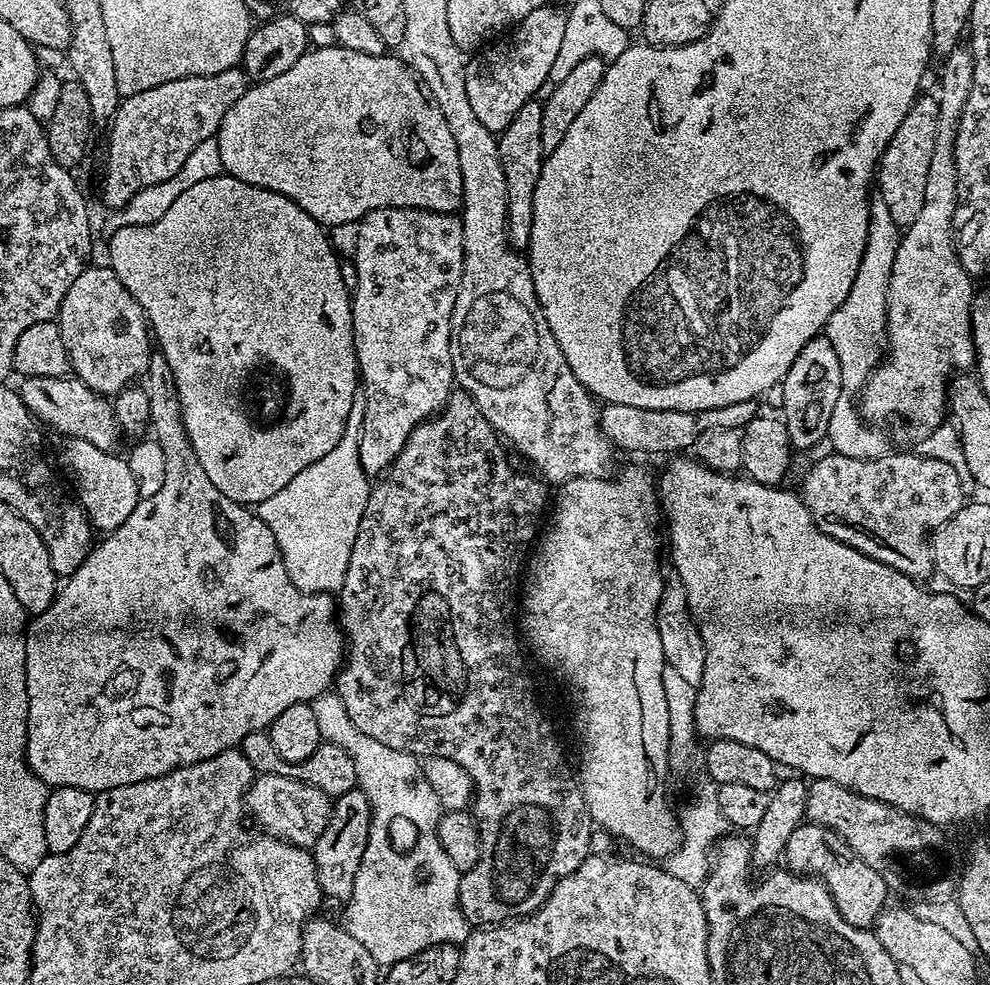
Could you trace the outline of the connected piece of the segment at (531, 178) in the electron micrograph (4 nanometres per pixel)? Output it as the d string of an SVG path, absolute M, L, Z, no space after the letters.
M539 99L528 100L499 133L500 161L506 174L506 194L508 195L508 245L517 250L527 249L530 242L530 226L534 222L534 188L538 186L538 174L546 153L542 150L542 110Z

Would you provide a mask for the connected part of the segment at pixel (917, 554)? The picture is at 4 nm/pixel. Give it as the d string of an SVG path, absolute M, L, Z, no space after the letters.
M912 452L873 460L827 454L805 474L802 495L822 534L924 582L934 572L931 535L964 507L966 489L946 462Z

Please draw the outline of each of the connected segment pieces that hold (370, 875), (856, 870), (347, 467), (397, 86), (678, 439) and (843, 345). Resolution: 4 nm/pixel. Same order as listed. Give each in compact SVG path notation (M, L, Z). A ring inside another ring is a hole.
M329 690L321 696L317 696L315 700L311 701L311 706L314 710L314 719L318 722L318 734L321 741L342 746L342 750L346 750L350 754L350 758L354 758L357 785L366 794L372 807L370 841L389 840L394 851L413 852L416 855L416 865L409 868L365 866L358 870L358 874L354 878L352 899L345 907L349 908L344 912L345 921L343 920L343 923L346 925L348 933L354 938L358 938L358 942L362 942L362 946L366 946L366 950L370 950L370 954L382 966L410 959L434 944L463 945L464 940L468 937L470 925L460 909L460 896L452 896L452 936L448 936L448 928L444 928L444 924L440 924L440 916L444 916L444 912L440 912L440 904L436 904L436 900L440 900L440 892L420 892L420 888L428 888L428 884L432 884L432 880L416 880L416 876L440 876L440 864L436 864L436 860L440 860L440 856L432 856L432 844L436 844L436 852L440 852L442 848L442 842L438 838L442 809L438 802L438 794L434 794L434 790L426 778L423 763L411 752L394 750L390 746L382 746L382 742L374 742L374 738L363 736L354 726L354 722L350 722L350 714L346 714L346 706L342 706L342 698L338 698L335 691ZM404 884L420 884L420 888L404 888Z
M802 823L790 834L790 842L786 842L782 860L787 871L795 872L801 876L819 878L828 892L834 898L838 910L850 922L859 928L871 929L879 921L885 911L884 899L890 896L890 890L878 874L878 870L870 870L864 860L858 860L851 854L839 856L828 845L825 829L819 824ZM788 863L788 864L787 864Z
M356 395L346 418L346 430L342 430L342 438L338 438L338 446L334 446L326 458L318 458L314 466L306 466L302 474L294 474L294 479L282 486L278 494L254 508L256 516L262 518L262 522L270 526L270 534L274 534L290 582L312 594L339 593L346 578L350 552L354 550L354 540L358 538L358 526L370 491L370 477L360 461L365 410L363 395Z
M335 46L333 48L315 48L306 51L285 73L276 78L270 78L263 82L256 82L249 87L248 91L234 102L234 106L222 118L220 131L216 133L215 139L218 142L218 154L220 155L221 169L227 175L238 178L247 184L253 184L259 188L269 188L272 192L282 194L290 198L310 218L314 218L321 226L328 224L352 224L363 220L368 212L379 213L385 208L425 208L428 212L447 212L456 214L464 206L464 187L462 186L462 170L458 166L458 146L454 146L454 137L450 135L450 126L446 124L428 124L442 114L438 110L430 110L424 114L422 108L428 108L422 100L428 97L423 84L416 76L416 73L400 59L396 54L385 54L382 56L370 57L368 54L360 54L355 50L348 50Z
M756 400L734 402L730 406L718 406L701 412L686 410L646 410L642 406L604 404L599 409L600 429L612 443L613 449L624 452L641 452L644 456L671 457L695 449L698 437L709 430L743 430L758 414Z
M879 194L871 197L868 205L868 237L866 250L862 254L862 262L858 266L858 274L850 286L850 294L846 294L846 302L838 306L838 310L828 319L826 335L834 354L838 354L838 366L842 370L842 389L845 393L859 393L863 389L872 371L881 363L886 352L888 335L888 291L890 276L894 270L894 258L898 254L902 229L890 218L890 210L886 210L886 202L882 202Z

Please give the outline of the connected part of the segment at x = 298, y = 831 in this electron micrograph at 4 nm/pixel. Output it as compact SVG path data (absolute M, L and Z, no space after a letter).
M278 774L257 775L248 787L246 797L247 815L259 831L268 833L276 840L284 840L287 844L307 849L311 849L312 845L318 842L322 830L326 830L332 805L333 801L322 790L304 784L295 776Z

